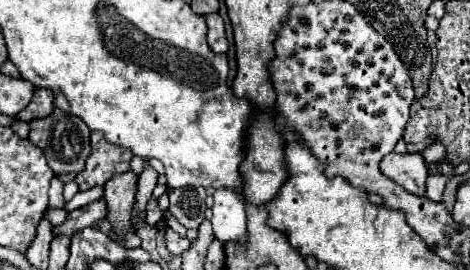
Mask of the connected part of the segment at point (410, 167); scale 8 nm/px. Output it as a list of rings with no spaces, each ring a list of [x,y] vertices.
[[[387,154],[381,160],[381,172],[395,184],[403,186],[409,194],[425,196],[427,166],[421,154]]]

